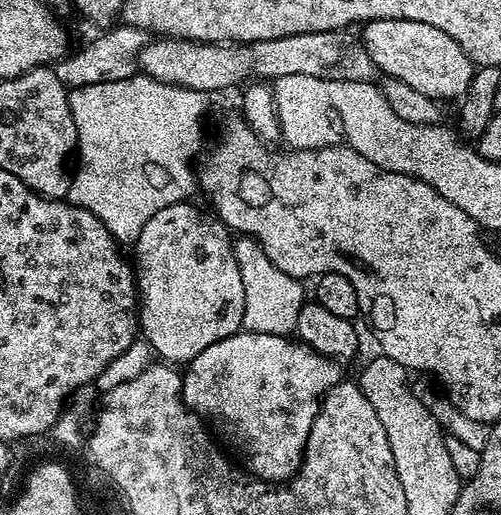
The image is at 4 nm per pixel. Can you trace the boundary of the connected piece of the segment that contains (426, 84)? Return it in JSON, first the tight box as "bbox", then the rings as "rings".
{"bbox":[361,20,477,100],"rings":[[[373,20],[362,27],[361,41],[373,60],[376,71],[388,78],[396,78],[417,92],[436,100],[462,99],[477,69],[457,40],[445,36],[430,24],[416,24],[413,20]]]}

